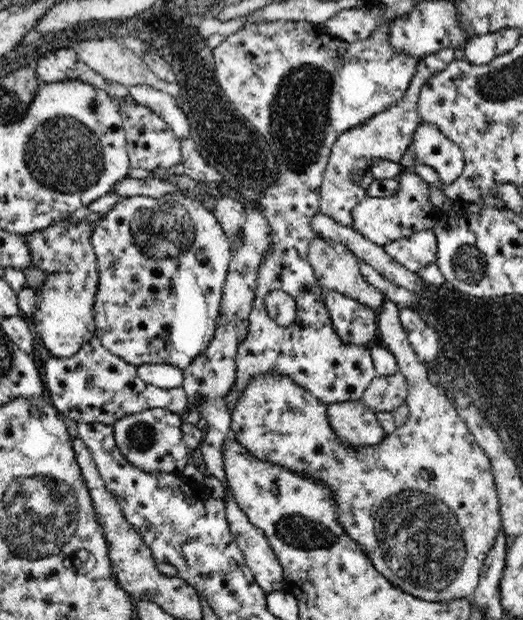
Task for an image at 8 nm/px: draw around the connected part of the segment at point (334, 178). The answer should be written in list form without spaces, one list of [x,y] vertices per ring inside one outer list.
[[[445,48],[439,50],[423,60],[419,60],[415,74],[411,78],[411,86],[405,90],[405,96],[391,106],[387,112],[375,114],[369,122],[365,122],[359,128],[347,130],[345,134],[339,136],[337,144],[333,146],[333,154],[329,160],[329,166],[323,176],[323,186],[321,186],[321,214],[329,216],[341,226],[353,228],[353,210],[369,196],[367,190],[359,186],[359,174],[371,172],[371,166],[375,160],[387,160],[387,162],[399,162],[407,148],[413,144],[415,132],[421,126],[421,116],[419,116],[419,94],[421,88],[427,84],[427,80],[441,72],[449,62],[455,60],[455,48]]]

